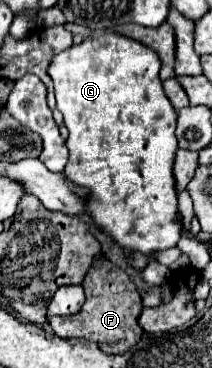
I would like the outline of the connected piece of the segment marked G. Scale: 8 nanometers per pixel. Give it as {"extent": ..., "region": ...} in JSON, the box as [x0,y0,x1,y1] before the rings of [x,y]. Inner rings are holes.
{"extent":[48,30,182,254],"region":[[[112,30],[86,36],[80,44],[56,54],[48,66],[58,110],[70,132],[66,140],[70,160],[64,174],[70,182],[90,188],[86,204],[94,222],[106,228],[120,248],[142,254],[172,248],[182,234],[182,224],[174,222],[178,214],[178,196],[172,178],[172,164],[178,148],[174,136],[178,114],[162,90],[162,80],[158,76],[160,66],[162,62],[152,48],[124,34],[114,34]]]}

